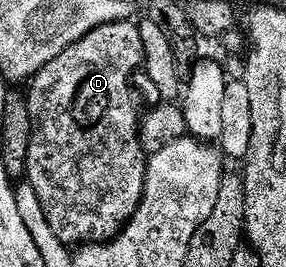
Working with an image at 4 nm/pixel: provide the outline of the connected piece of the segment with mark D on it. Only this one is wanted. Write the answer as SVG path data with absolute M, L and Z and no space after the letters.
M135 20L115 21L98 27L63 51L31 82L35 117L28 173L50 227L69 246L109 242L119 236L140 208L147 181L148 160L141 145L142 110L132 86L136 68L144 65L144 44Z

